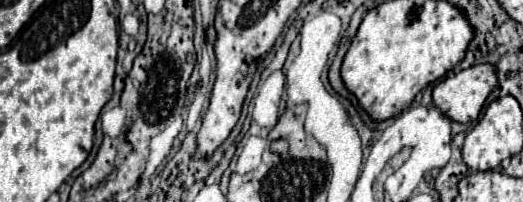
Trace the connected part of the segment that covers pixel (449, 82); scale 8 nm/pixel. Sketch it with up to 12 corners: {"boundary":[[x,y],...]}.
{"boundary":[[477,64],[445,76],[433,104],[473,122],[495,86],[495,68]]}

